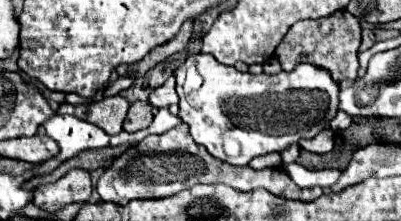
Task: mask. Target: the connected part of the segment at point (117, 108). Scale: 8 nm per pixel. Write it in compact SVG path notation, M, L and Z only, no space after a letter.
M115 95L115 97L105 97L101 101L83 103L83 105L77 105L77 107L63 103L57 113L81 117L83 121L89 121L89 123L101 127L105 133L117 135L123 129L121 125L123 125L123 119L127 115L127 109L129 109L127 99L123 99L121 95Z

